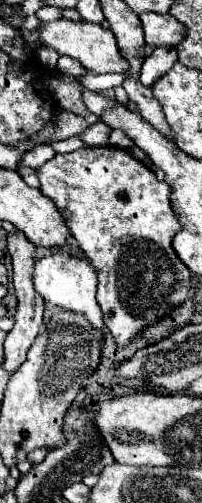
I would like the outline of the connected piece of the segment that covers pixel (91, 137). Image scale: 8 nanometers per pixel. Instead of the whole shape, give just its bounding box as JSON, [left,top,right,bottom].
[78,121,110,147]

